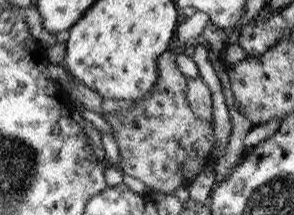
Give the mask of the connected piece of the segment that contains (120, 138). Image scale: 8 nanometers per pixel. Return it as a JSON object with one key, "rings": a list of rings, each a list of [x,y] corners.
{"rings":[[[168,49],[159,58],[159,79],[156,80],[154,90],[148,98],[133,104],[129,110],[111,111],[103,114],[104,119],[112,125],[112,134],[121,151],[121,160],[118,168],[131,177],[138,179],[146,185],[150,194],[172,194],[179,187],[189,185],[198,173],[203,172],[209,156],[215,147],[214,122],[207,122],[198,118],[186,98],[187,77],[176,67],[177,51]]]}

